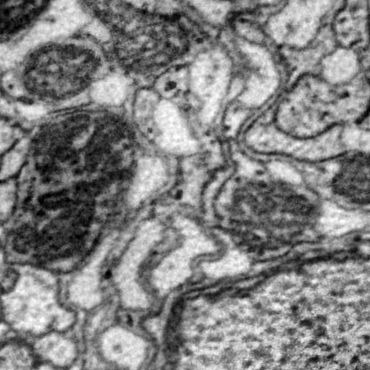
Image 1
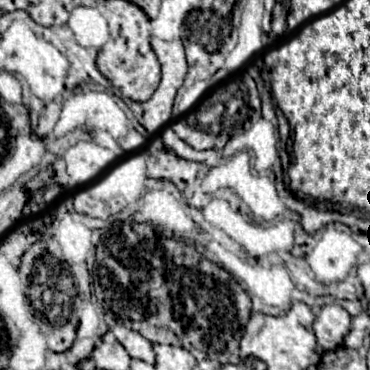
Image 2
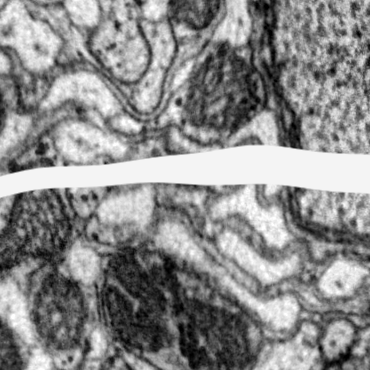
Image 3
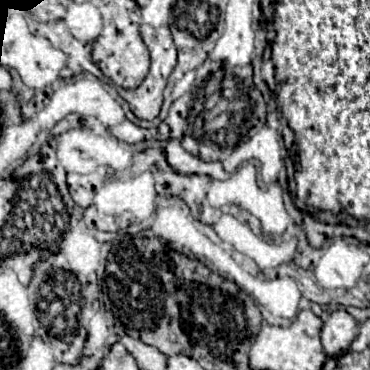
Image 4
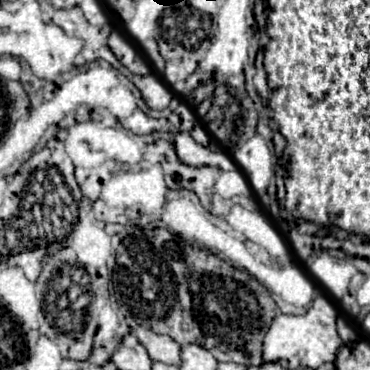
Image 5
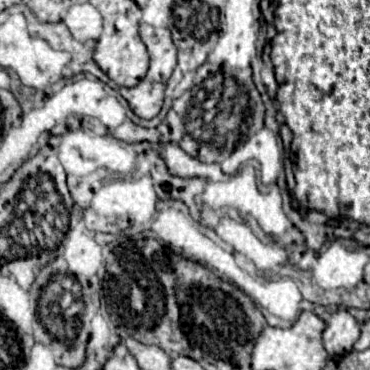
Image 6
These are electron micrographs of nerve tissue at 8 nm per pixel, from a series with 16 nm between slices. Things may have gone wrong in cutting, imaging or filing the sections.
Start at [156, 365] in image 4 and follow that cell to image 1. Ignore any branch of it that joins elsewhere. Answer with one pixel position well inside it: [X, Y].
[11, 163]

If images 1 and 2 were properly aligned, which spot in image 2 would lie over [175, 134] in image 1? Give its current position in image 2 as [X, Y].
[122, 176]

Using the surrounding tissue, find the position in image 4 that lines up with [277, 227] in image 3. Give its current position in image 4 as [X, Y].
[276, 210]

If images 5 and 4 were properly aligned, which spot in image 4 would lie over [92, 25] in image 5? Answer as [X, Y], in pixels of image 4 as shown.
[76, 39]

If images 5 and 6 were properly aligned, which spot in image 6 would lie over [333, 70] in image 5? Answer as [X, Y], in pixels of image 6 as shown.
[341, 63]

